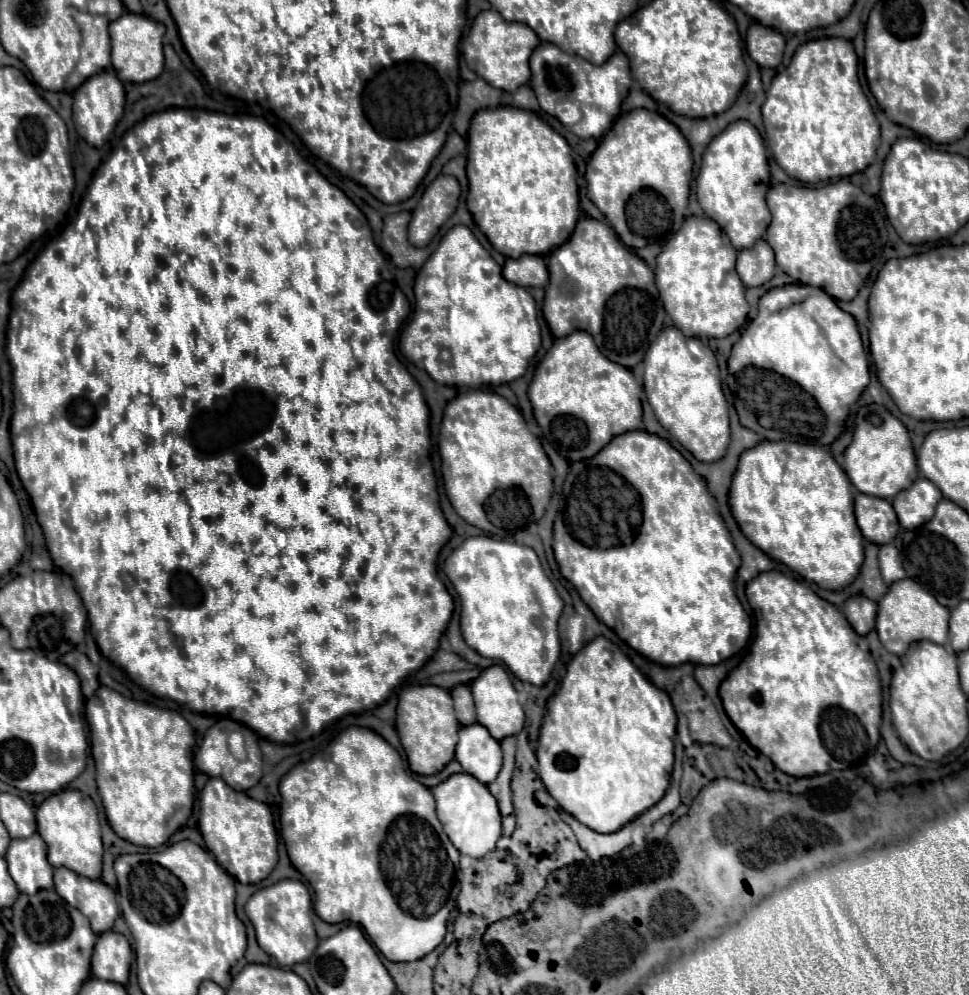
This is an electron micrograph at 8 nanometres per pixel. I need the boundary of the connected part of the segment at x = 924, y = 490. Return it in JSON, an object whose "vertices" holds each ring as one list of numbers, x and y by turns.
{"vertices":[[917,479,909,489,901,491,893,499,895,513,903,529,915,529,927,523,935,513,941,499,941,491,929,479]]}

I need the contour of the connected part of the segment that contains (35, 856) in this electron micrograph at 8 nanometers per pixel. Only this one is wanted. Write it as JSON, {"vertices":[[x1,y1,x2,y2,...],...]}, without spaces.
{"vertices":[[35,833,27,839,13,839,7,855,9,875,17,889,27,895,35,895,39,889,53,889,53,867,47,861,47,845]]}

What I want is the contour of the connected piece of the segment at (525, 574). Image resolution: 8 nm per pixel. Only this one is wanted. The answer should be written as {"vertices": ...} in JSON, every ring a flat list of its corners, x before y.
{"vertices":[[485,535,467,537,447,557,445,575,461,597,461,633,479,655,503,661,509,671,531,685,545,685,559,659,557,621,563,599,545,575,531,547]]}

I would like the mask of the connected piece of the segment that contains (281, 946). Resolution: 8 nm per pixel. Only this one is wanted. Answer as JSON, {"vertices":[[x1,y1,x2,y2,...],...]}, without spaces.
{"vertices":[[283,879,271,887,265,887,247,901,245,913,249,915,249,919,255,927,259,947,267,955,277,959,279,965,289,967,295,963,303,963,313,955,319,939,313,929,311,893,305,887,305,883,293,881,293,879]]}

